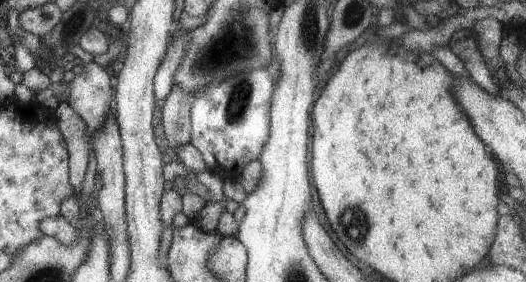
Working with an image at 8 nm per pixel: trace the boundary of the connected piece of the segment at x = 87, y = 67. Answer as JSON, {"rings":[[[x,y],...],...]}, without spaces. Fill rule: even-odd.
{"rings":[[[94,61],[80,65],[79,74],[69,76],[66,101],[84,120],[85,126],[93,130],[113,109],[114,76]]]}

